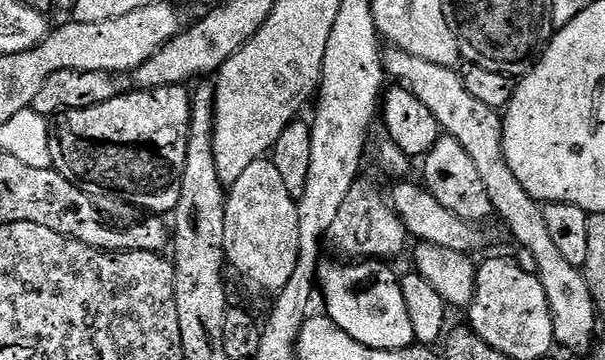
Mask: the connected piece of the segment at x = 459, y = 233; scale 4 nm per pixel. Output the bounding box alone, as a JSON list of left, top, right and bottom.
[390,180,506,254]

